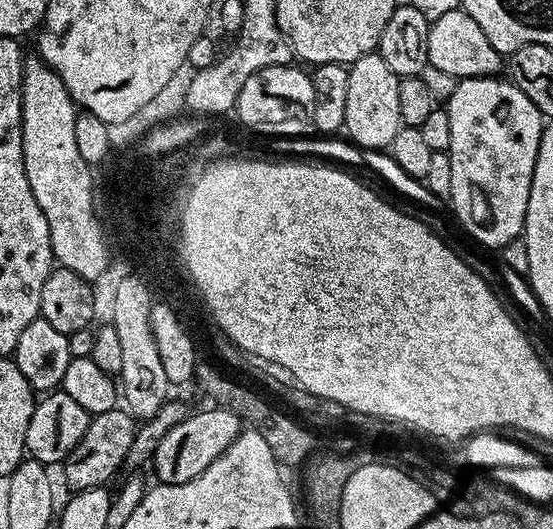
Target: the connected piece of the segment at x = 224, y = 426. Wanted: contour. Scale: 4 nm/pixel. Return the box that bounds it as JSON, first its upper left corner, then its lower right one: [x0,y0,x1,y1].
[151,406,243,485]

